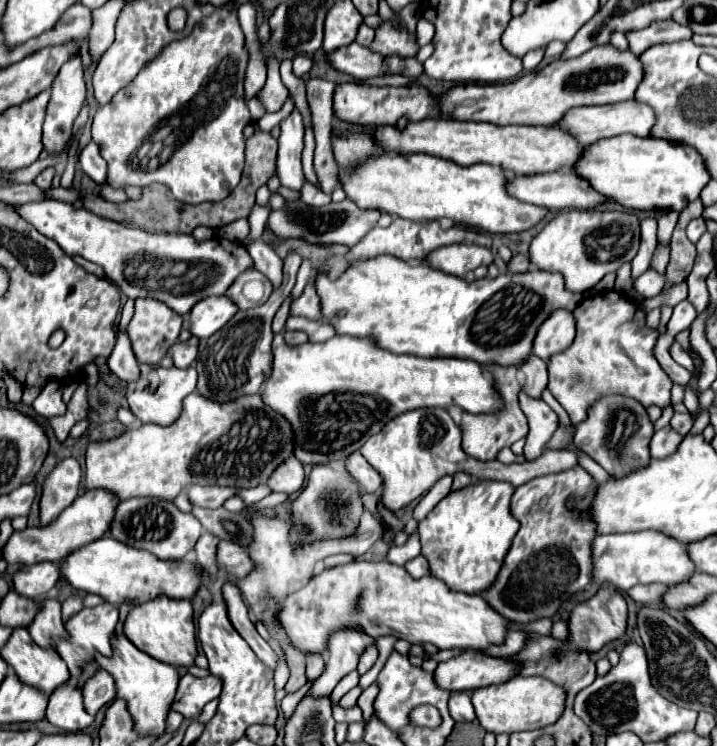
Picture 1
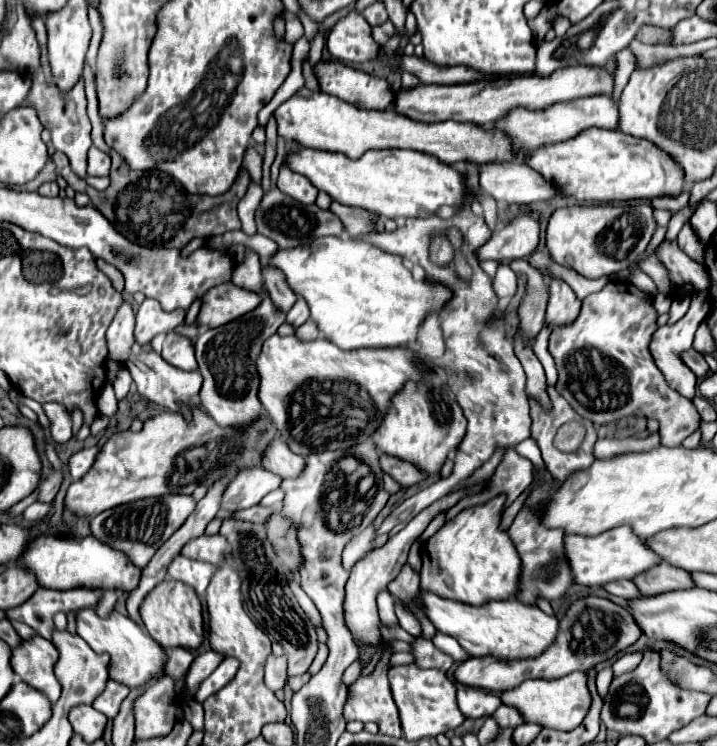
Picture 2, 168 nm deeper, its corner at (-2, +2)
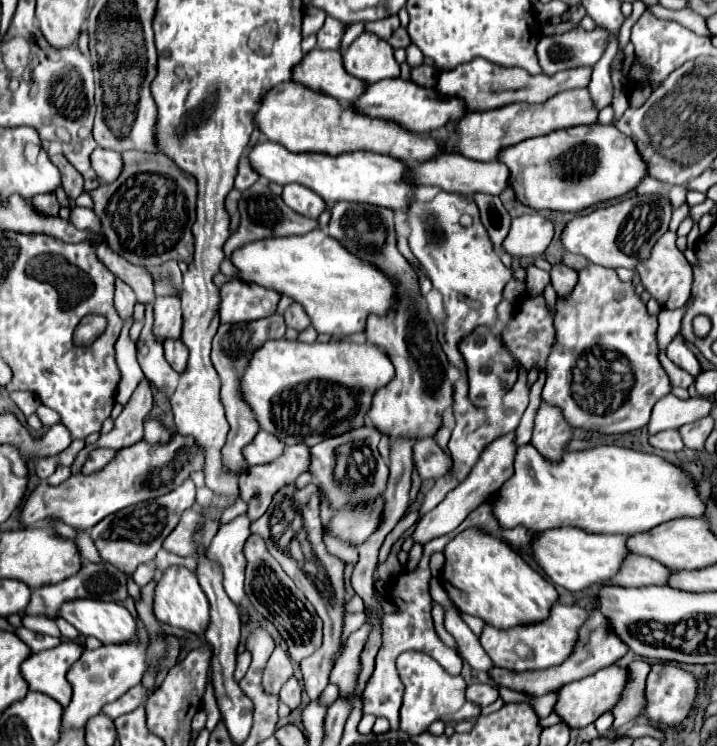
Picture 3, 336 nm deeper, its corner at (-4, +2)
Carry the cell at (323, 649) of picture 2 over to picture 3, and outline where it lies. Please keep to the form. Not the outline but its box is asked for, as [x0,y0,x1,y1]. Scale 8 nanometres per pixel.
[342,612,366,642]

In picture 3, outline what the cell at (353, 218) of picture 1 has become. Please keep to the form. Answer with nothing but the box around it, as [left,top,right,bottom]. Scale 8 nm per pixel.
[224,178,320,260]

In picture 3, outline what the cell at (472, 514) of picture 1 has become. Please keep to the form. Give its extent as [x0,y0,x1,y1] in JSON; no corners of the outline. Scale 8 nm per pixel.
[440,528,558,628]

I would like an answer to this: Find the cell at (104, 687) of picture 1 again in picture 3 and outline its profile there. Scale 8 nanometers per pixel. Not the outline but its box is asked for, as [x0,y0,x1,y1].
[104,686,146,720]

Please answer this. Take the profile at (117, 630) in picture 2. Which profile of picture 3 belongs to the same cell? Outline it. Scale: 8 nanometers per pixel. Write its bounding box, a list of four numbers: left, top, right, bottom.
[60,598,138,644]

